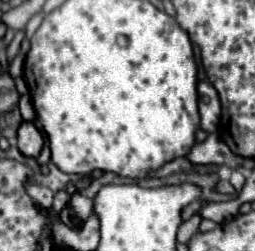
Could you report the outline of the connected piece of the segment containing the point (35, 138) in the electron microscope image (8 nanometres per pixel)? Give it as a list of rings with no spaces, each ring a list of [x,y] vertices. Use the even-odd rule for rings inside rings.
[[[22,122],[22,126],[18,128],[18,150],[24,156],[36,158],[40,154],[42,146],[44,146],[44,138],[38,132],[38,128],[32,122]]]

